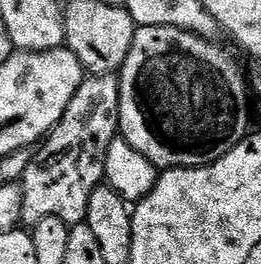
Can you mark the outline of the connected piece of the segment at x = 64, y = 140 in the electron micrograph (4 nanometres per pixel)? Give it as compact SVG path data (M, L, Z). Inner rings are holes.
M88 75L69 102L59 123L38 149L39 157L23 172L22 223L34 226L45 218L61 218L69 226L82 224L95 188L105 180L105 158L119 132L119 77Z

